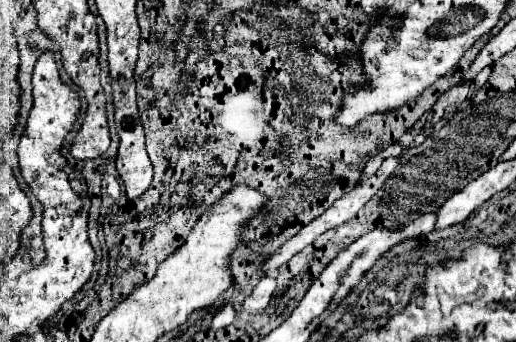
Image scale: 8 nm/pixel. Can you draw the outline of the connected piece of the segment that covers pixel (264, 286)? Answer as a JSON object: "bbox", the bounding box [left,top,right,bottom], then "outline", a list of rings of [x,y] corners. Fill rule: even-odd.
{"bbox":[244,276,276,314],"outline":[[[264,276],[258,286],[252,290],[250,296],[246,296],[244,300],[244,312],[246,314],[256,314],[256,312],[264,312],[264,308],[268,306],[272,292],[276,290],[276,280]]]}

